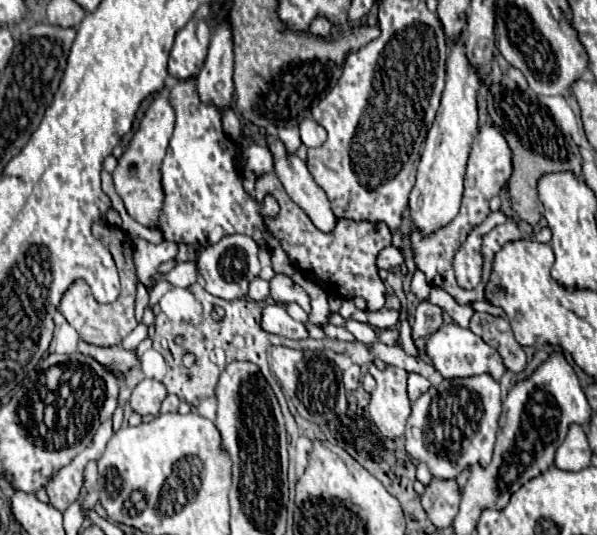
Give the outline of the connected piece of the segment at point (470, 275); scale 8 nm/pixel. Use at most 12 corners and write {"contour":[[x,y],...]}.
{"contour":[[501,211],[465,239],[453,259],[457,283],[473,289],[481,281],[481,239],[509,219]]}

